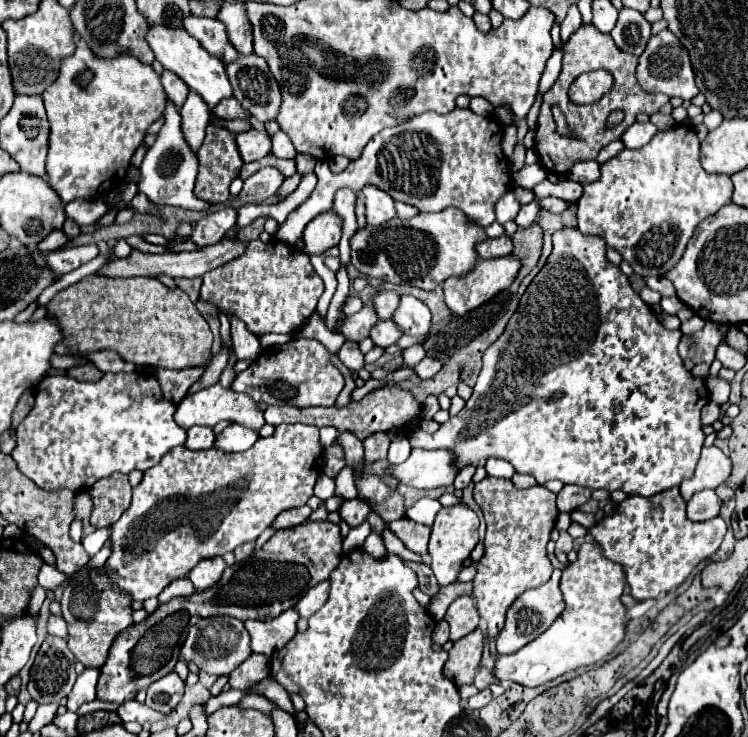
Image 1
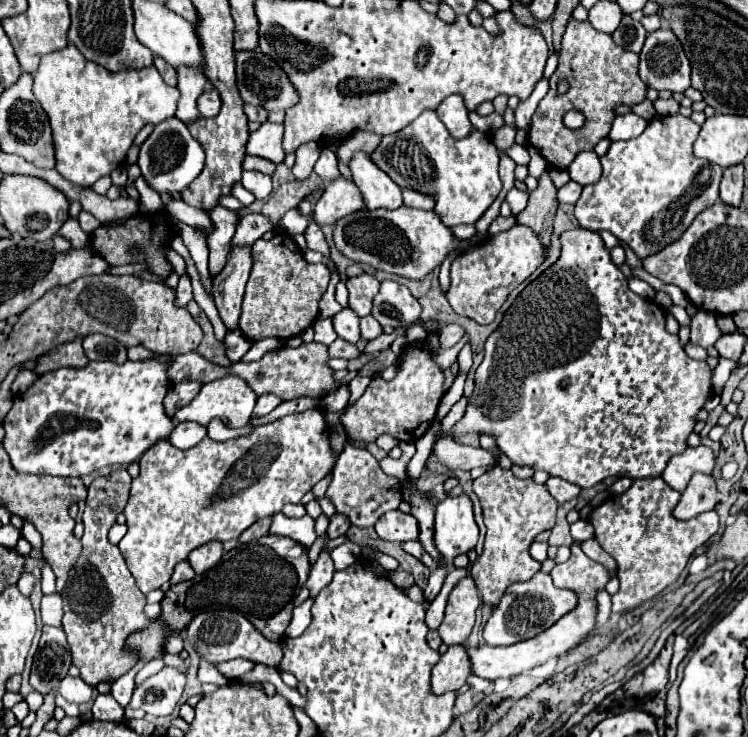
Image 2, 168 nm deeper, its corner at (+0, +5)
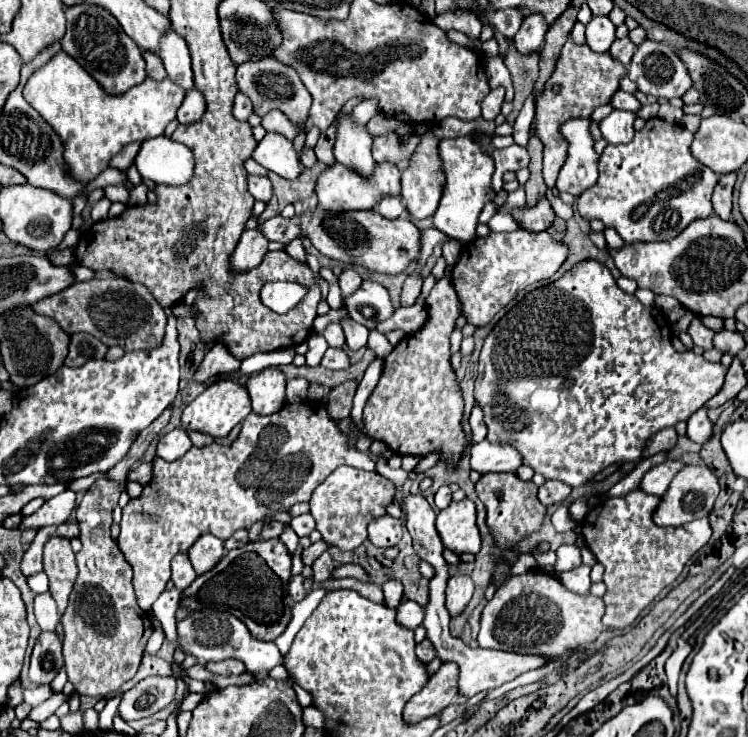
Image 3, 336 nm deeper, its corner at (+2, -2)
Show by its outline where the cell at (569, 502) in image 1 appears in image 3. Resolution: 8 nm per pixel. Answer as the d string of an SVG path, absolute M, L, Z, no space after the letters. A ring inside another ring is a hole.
M545 481L541 487L539 487L539 501L543 505L555 505L555 503L561 503L567 495L571 493L571 487L561 483L561 481Z

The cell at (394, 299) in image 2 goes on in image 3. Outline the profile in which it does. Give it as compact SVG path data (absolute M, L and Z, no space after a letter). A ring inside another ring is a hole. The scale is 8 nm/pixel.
M365 279L361 283L361 287L345 299L345 309L353 321L365 325L367 329L373 329L379 321L385 321L393 315L393 307L391 307L387 289L369 279ZM365 305L373 309L373 317L369 317L369 319L361 313L361 307L365 307Z

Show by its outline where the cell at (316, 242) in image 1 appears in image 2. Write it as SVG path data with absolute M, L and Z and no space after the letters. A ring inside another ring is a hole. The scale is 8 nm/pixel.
M339 178L325 186L321 198L315 204L311 218L319 226L333 228L339 218L353 214L361 206L363 206L363 198L359 196L359 190L355 188L355 184L345 178Z

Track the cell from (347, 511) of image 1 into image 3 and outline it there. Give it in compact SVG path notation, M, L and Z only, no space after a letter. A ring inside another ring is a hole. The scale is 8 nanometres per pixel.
M317 541L317 543L313 543L311 547L307 547L307 549L303 549L301 551L301 559L303 559L303 565L311 565L323 551L327 551L329 549L329 545L325 543L325 541Z

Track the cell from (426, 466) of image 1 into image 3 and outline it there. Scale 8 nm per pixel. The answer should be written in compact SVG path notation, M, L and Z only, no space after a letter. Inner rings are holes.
M483 439L481 443L473 443L471 447L471 469L477 473L515 473L523 465L521 453L509 445L489 443Z

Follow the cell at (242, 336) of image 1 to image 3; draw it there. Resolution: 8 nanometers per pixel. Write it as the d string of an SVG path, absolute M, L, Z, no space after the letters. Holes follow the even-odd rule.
M245 229L231 255L231 267L237 271L257 267L267 253L267 243L269 243L267 237L261 235L259 229Z

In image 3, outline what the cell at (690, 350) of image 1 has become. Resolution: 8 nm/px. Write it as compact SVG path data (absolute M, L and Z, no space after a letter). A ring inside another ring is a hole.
M695 317L693 321L691 321L691 325L689 325L689 335L693 337L693 343L695 345L699 345L699 347L703 347L703 349L711 349L713 347L713 331L711 329L707 329L705 325L701 325L701 319L699 317Z

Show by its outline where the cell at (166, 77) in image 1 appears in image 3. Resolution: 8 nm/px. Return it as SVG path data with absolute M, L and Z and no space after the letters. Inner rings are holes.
M143 51L143 59L145 59L145 63L147 63L147 75L149 75L151 79L161 81L161 79L165 79L165 77L167 77L167 75L165 75L165 69L163 69L163 63L161 63L161 59L159 59L153 51Z

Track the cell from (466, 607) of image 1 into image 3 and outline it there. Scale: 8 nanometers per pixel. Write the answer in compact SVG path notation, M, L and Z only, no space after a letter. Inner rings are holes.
M451 575L449 577L445 595L447 595L447 609L449 609L451 617L457 617L465 609L465 605L473 597L473 591L475 591L475 585L469 575Z

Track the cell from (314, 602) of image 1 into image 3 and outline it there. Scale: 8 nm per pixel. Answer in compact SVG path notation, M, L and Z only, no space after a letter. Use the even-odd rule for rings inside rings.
M325 551L323 555L319 555L319 557L315 559L315 563L311 565L311 569L313 569L313 575L315 575L315 583L321 583L321 581L327 581L327 579L329 579L331 571L335 569L335 563L333 563L333 559L329 557L329 553Z

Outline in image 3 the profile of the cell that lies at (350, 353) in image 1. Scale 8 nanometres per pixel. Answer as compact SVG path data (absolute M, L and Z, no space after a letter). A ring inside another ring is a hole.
M327 349L323 359L321 359L321 365L327 367L327 369L347 369L349 367L349 357L345 355L343 349Z

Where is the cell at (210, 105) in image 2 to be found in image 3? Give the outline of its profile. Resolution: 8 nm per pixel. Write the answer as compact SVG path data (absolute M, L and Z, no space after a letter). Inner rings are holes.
M191 89L185 95L185 101L177 111L177 121L179 123L195 123L203 113L205 113L205 99L197 89Z

